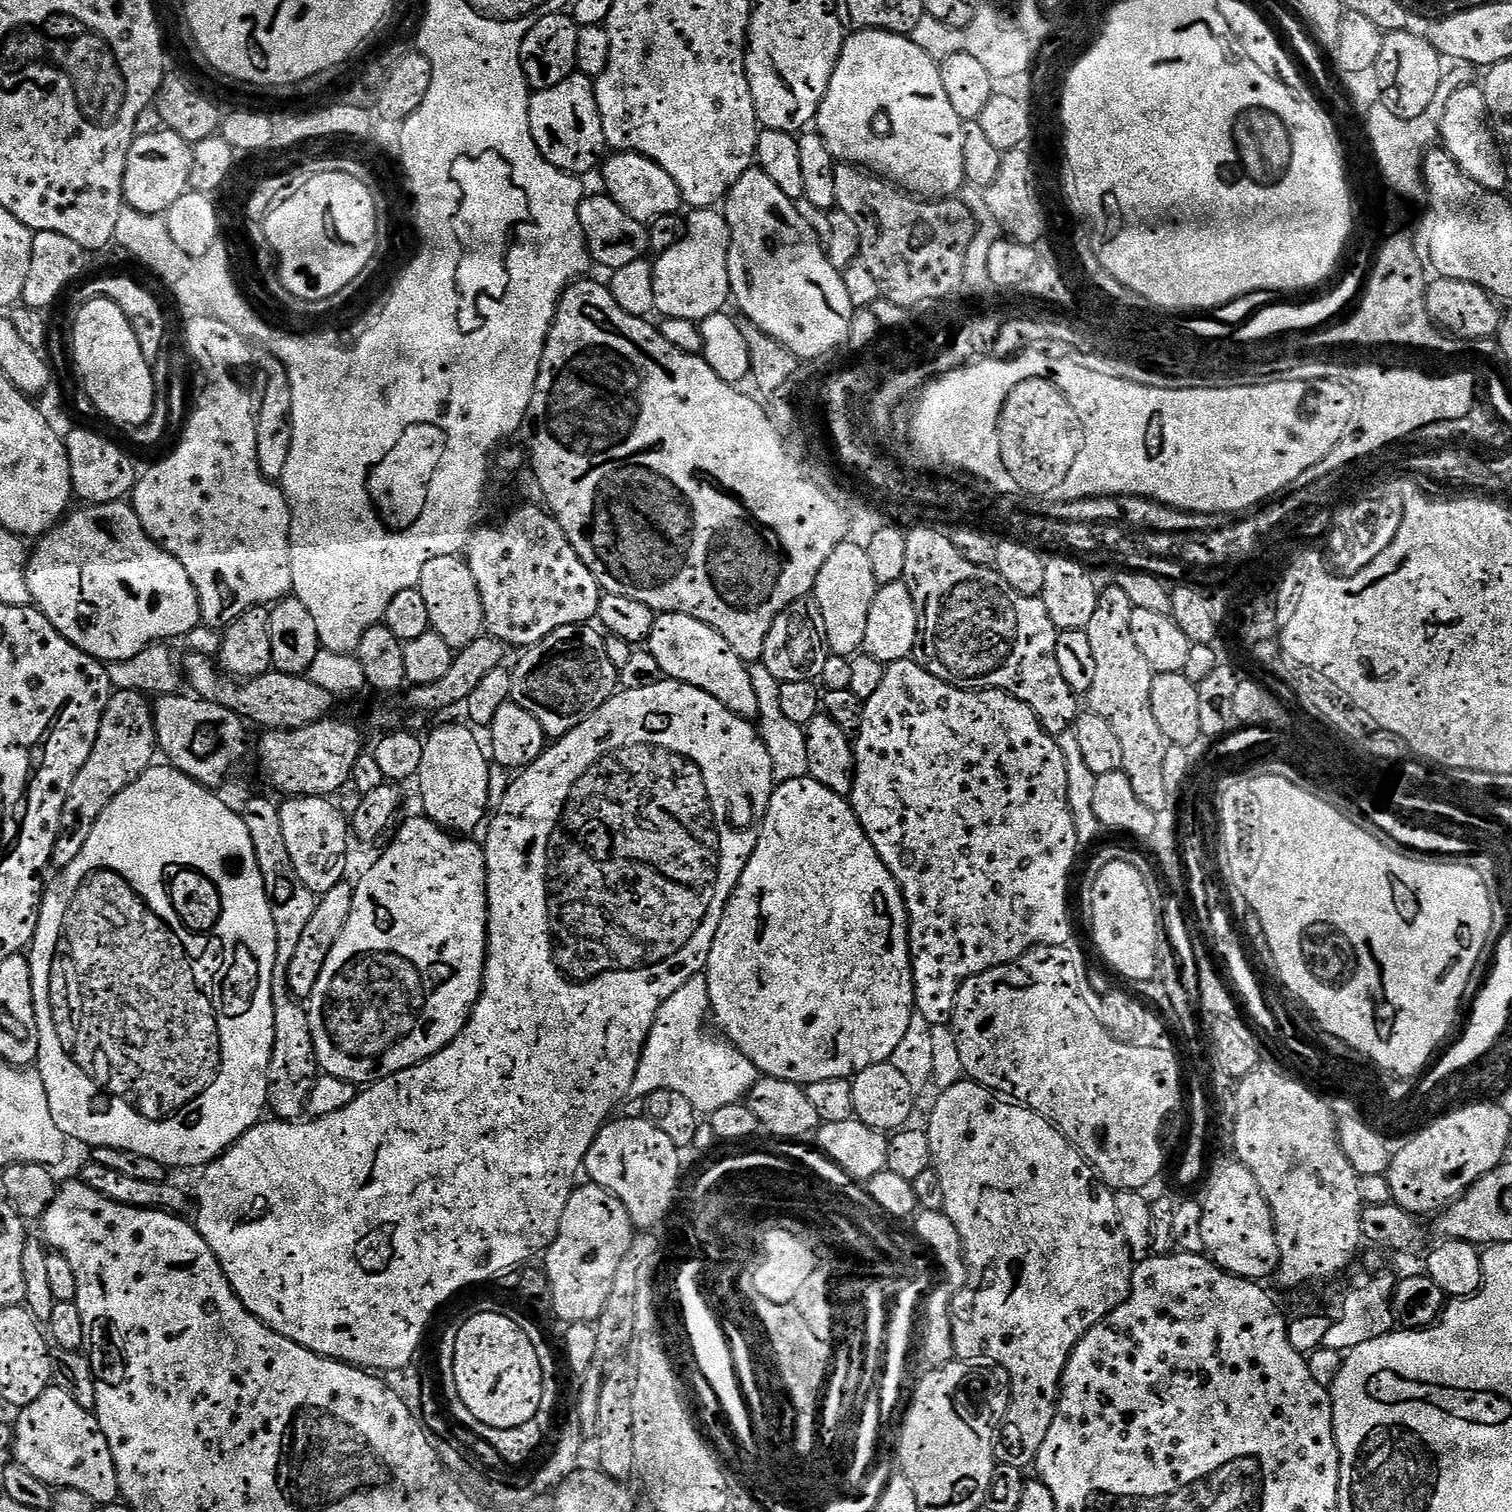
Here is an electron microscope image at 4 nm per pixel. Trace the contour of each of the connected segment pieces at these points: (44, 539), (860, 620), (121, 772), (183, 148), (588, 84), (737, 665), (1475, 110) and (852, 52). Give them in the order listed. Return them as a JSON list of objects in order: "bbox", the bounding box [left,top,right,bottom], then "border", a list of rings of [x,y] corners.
[{"bbox":[28,503,201,664],"border":[[[131,503],[94,504],[81,509],[65,515],[52,531],[39,537],[40,545],[36,552],[34,548],[28,565],[32,604],[69,642],[95,660],[113,664],[142,654],[154,643],[171,641],[171,636],[184,636],[201,627],[200,595],[186,574],[186,566],[148,537]]]},{"bbox":[814,543,878,657],"border":[[[863,543],[840,544],[826,558],[816,579],[814,599],[820,605],[824,621],[828,627],[828,647],[837,657],[855,657],[856,651],[864,648],[864,639],[868,633],[868,615],[878,591],[878,581],[874,562],[870,562],[870,554]]]},{"bbox":[53,691,158,870],"border":[[[113,691],[106,702],[90,758],[86,758],[82,770],[78,770],[78,778],[74,778],[74,786],[70,786],[70,794],[66,794],[58,842],[54,842],[53,869],[63,870],[82,854],[82,846],[86,846],[106,806],[110,806],[110,802],[114,802],[114,798],[118,798],[118,794],[130,787],[147,768],[153,767],[155,756],[158,756],[158,745],[153,701],[143,692]]]},{"bbox":[125,130,192,216],"border":[[[161,130],[137,135],[126,158],[125,205],[151,216],[167,213],[168,208],[174,206],[174,202],[178,202],[184,192],[189,191],[191,165],[192,145],[178,138],[178,134]]]},{"bbox":[528,74,606,174],"border":[[[573,74],[558,86],[541,92],[533,91],[528,101],[528,109],[534,142],[542,155],[556,168],[581,174],[580,172],[588,172],[591,168],[601,167],[606,141],[593,77]]]},{"bbox":[646,612,762,717],"border":[[[681,612],[659,613],[646,648],[654,654],[654,658],[658,658],[658,666],[662,666],[667,679],[706,690],[706,694],[718,698],[742,717],[761,715],[759,700],[762,696],[759,691],[756,692],[756,684],[748,673],[749,665],[733,650],[723,634],[706,622]]]},{"bbox":[1440,87,1508,193],"border":[[[1479,87],[1460,88],[1450,95],[1445,120],[1440,128],[1440,139],[1443,147],[1448,147],[1445,148],[1447,155],[1452,157],[1467,179],[1473,180],[1475,184],[1481,184],[1489,192],[1503,193],[1504,187],[1508,184],[1508,172],[1504,169],[1506,160],[1498,147],[1497,137],[1486,123],[1488,119],[1488,107],[1483,91]]]},{"bbox":[814,30,965,198],"border":[[[856,30],[845,39],[844,49],[840,51],[840,61],[832,75],[828,93],[820,102],[820,111],[816,113],[814,121],[815,131],[826,142],[832,159],[845,164],[855,164],[893,184],[897,188],[917,198],[952,198],[957,195],[960,187],[965,187],[963,142],[964,124],[962,117],[954,110],[950,98],[946,94],[944,74],[941,65],[931,60],[925,52],[918,47],[907,35],[894,32],[881,32],[879,30]]]}]

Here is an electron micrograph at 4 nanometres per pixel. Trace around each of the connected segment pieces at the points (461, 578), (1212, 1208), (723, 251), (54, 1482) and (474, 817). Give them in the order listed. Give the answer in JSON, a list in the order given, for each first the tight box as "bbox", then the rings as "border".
[{"bbox":[418,555,485,650],"border":[[[463,555],[443,556],[426,562],[418,587],[430,610],[431,631],[446,638],[453,650],[468,648],[485,631],[483,600]]]},{"bbox":[1202,1162,1280,1281],"border":[[[1231,1162],[1208,1184],[1208,1193],[1202,1196],[1204,1213],[1202,1214],[1202,1242],[1209,1260],[1232,1276],[1241,1276],[1243,1280],[1263,1281],[1263,1276],[1273,1275],[1277,1267],[1280,1251],[1276,1245],[1276,1221],[1272,1217],[1272,1207],[1260,1189],[1258,1178],[1251,1170],[1239,1162]]]},{"bbox":[654,208,733,322],"border":[[[698,208],[691,215],[680,239],[668,252],[659,253],[655,261],[654,292],[656,312],[661,317],[699,322],[721,311],[730,300],[728,257],[733,251],[732,229],[723,211],[716,208]]]},{"bbox":[10,1386,121,1506],"border":[[[49,1386],[38,1402],[30,1402],[30,1406],[19,1409],[17,1416],[20,1417],[14,1420],[10,1449],[15,1463],[30,1470],[34,1478],[42,1478],[53,1490],[82,1490],[97,1506],[115,1504],[121,1499],[110,1442],[106,1442],[102,1426],[95,1415],[82,1410],[66,1390]]]},{"bbox":[418,724,491,834],"border":[[[448,724],[426,736],[418,777],[423,815],[453,834],[472,834],[480,823],[483,825],[491,801],[489,753],[471,732],[473,729],[464,724]]]}]

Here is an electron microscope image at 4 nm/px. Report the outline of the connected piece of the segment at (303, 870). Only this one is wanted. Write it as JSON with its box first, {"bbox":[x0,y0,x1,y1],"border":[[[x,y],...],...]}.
{"bbox":[279,796,350,894],"border":[[[293,796],[279,805],[282,818],[282,835],[286,838],[286,851],[290,853],[290,862],[294,862],[294,870],[298,870],[298,878],[306,882],[310,891],[323,894],[334,890],[344,879],[346,862],[350,851],[350,820],[332,805],[333,801],[326,796]]]}

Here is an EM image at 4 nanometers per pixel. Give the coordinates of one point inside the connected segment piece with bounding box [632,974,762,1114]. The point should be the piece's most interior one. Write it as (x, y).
(681, 1055)

